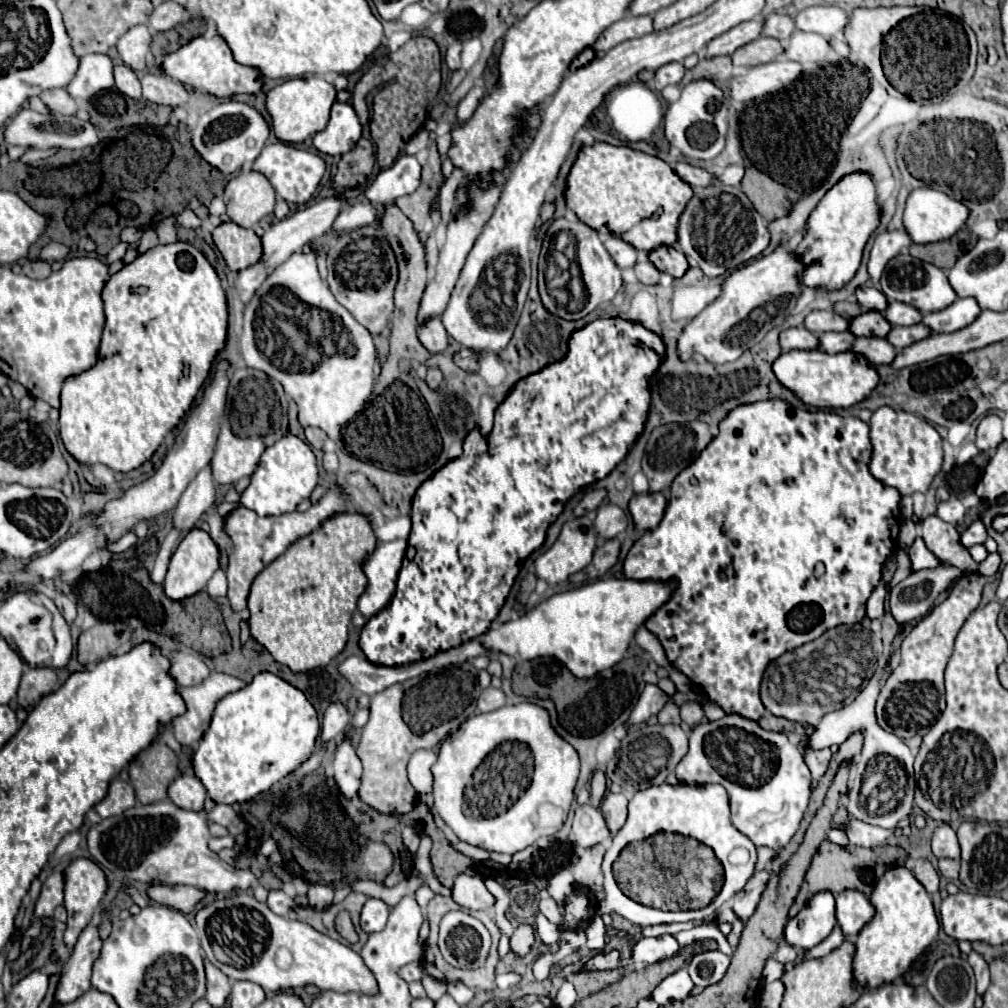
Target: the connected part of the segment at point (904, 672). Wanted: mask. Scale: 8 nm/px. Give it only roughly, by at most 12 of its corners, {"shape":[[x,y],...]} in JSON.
{"shape":[[963,575],[903,639],[877,697],[879,727],[925,735],[945,665],[991,579]]}

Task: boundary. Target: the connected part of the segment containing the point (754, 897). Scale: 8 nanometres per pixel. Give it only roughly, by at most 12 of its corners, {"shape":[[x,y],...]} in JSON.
{"shape":[[763,869],[735,895],[733,913],[745,923],[753,915],[767,881]]}

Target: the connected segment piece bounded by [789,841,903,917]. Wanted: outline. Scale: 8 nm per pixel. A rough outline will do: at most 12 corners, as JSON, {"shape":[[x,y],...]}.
{"shape":[[823,841],[797,911],[819,891],[855,889],[865,897],[891,865],[897,847],[865,849]]}

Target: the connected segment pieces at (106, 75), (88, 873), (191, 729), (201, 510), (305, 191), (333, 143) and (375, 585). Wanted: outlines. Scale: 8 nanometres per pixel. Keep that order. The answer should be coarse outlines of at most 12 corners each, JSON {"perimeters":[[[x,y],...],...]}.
{"perimeters":[[[105,53],[81,57],[69,83],[77,99],[91,99],[115,85]],[[79,857],[65,871],[67,931],[73,949],[107,891],[107,877]],[[213,673],[201,685],[179,687],[187,705],[173,719],[181,745],[197,749],[217,701],[247,683]],[[203,467],[173,509],[173,523],[191,531],[215,507],[211,467]],[[267,143],[251,163],[289,203],[305,205],[325,161]],[[335,103],[327,127],[313,135],[325,155],[349,153],[361,123],[349,103]],[[405,539],[379,543],[363,565],[369,585],[357,609],[365,619],[389,605]]]}

